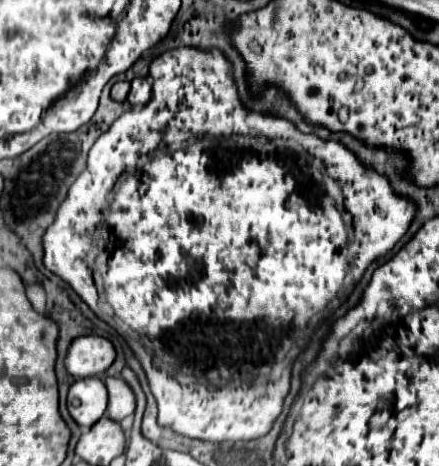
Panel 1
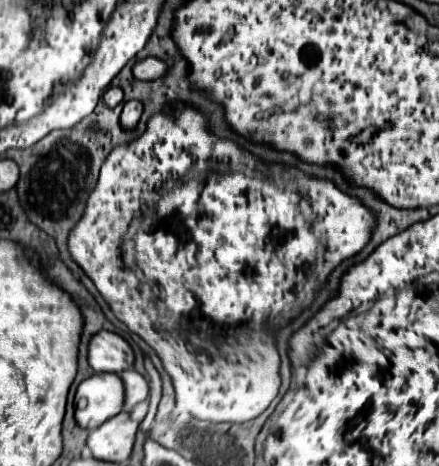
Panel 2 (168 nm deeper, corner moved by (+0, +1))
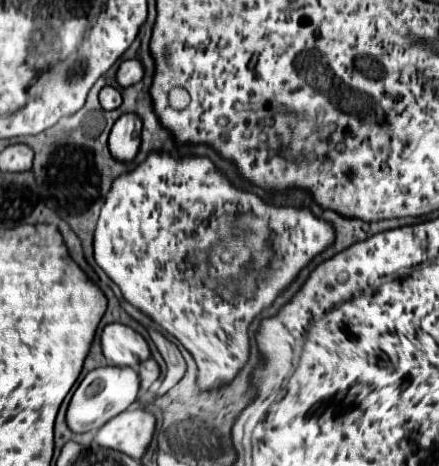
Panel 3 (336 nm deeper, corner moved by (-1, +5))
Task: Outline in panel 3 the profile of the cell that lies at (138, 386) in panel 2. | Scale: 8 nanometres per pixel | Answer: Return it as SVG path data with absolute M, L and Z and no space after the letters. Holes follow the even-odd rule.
M147 359L145 363L141 363L141 367L139 367L141 391L147 391L157 377L159 377L159 367L157 367L157 363L153 359Z

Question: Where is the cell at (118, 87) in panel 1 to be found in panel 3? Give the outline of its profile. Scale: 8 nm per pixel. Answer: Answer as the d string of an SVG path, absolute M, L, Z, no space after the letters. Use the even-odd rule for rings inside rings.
M103 87L99 93L99 101L107 111L117 109L121 105L121 93L115 87Z

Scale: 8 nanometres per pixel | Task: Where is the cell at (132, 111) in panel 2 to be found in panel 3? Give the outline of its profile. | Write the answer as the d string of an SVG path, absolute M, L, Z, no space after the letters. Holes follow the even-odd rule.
M137 113L121 115L109 135L109 149L119 161L131 161L141 143L141 119Z

